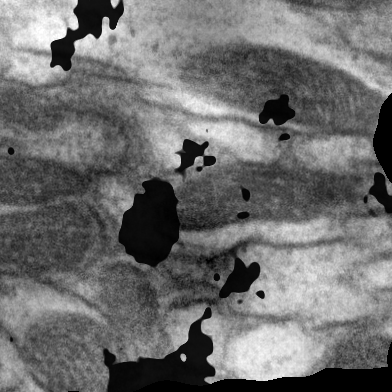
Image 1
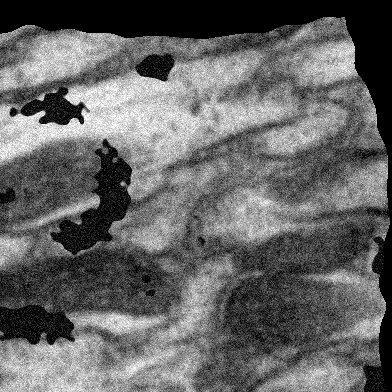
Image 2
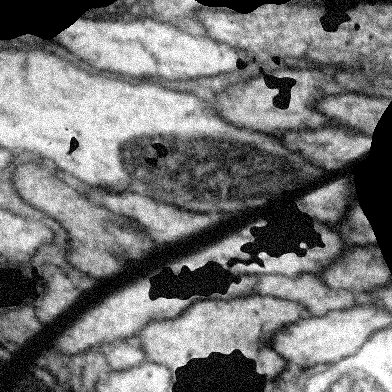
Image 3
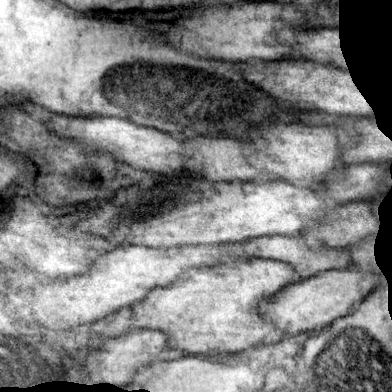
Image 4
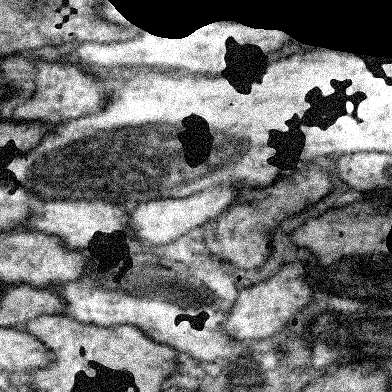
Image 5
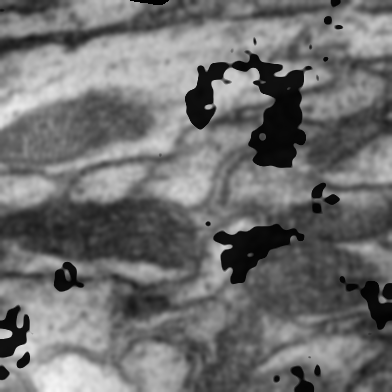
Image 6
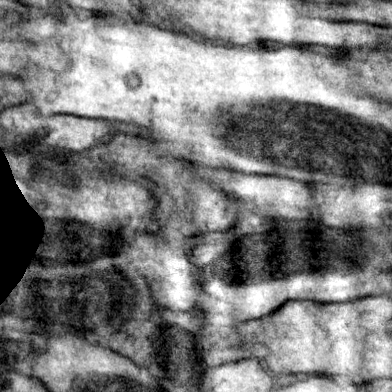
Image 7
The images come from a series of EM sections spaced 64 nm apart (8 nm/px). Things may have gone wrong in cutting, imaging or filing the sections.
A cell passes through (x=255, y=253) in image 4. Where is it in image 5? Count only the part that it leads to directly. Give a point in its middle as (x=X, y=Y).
(x=20, y=303)

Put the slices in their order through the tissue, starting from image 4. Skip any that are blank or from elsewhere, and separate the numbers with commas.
4, 3, 5, 7, 1, 2, 6

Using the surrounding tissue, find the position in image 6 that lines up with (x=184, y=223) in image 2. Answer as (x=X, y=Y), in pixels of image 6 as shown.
(x=222, y=180)

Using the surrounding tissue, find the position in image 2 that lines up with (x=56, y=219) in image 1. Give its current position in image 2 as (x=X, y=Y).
(x=288, y=292)

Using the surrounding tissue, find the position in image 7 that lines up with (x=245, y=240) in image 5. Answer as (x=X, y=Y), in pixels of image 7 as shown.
(x=182, y=210)

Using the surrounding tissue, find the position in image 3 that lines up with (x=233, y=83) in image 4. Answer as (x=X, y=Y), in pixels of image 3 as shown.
(x=254, y=153)

